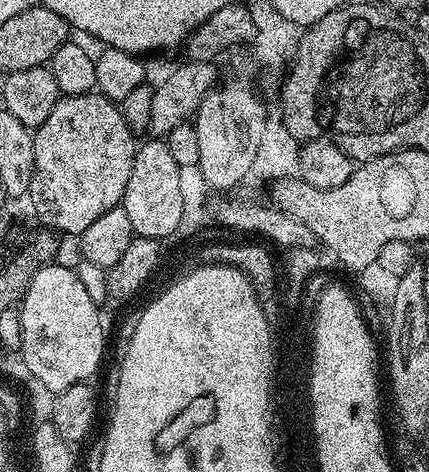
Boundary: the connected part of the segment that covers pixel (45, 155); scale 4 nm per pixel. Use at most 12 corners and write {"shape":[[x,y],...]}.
{"shape":[[99,91],[32,138],[41,226],[79,235],[123,202],[138,137]]}

